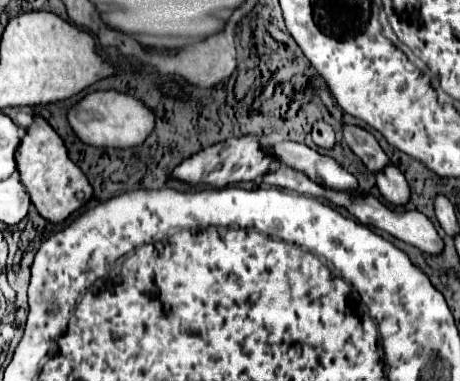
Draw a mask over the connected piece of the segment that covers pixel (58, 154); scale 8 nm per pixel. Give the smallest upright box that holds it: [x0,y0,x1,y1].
[17,117,93,223]

